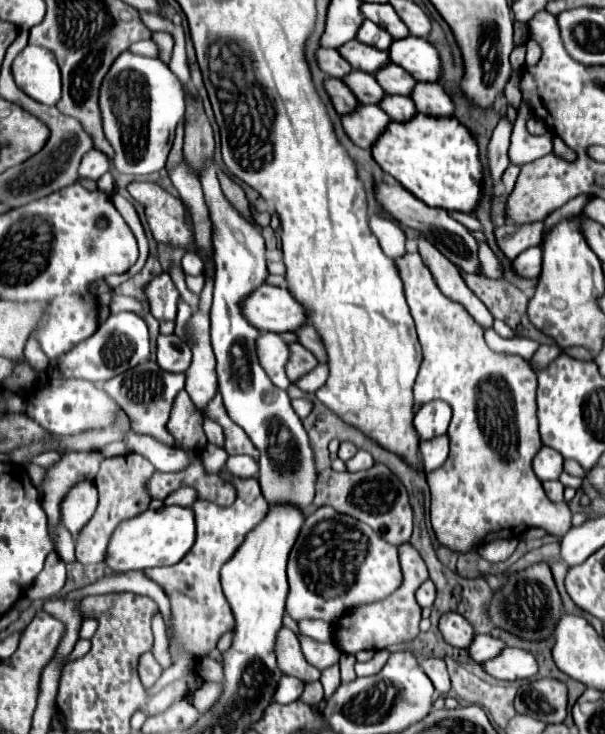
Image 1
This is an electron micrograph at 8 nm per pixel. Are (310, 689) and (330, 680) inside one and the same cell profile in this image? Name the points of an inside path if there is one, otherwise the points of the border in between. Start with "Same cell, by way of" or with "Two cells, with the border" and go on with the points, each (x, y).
Two cells, with the border (313, 706), (319, 705), (323, 701), (323, 698), (325, 697), (325, 690), (320, 680)

